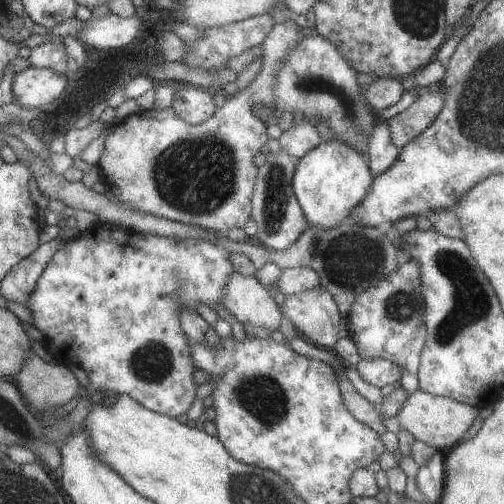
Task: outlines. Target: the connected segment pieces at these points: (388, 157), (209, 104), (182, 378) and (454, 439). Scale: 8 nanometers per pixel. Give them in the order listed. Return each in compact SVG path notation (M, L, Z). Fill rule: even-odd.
M378 119L373 126L365 154L369 159L370 172L375 177L385 173L396 162L400 149L392 142L386 120Z
M188 86L177 90L171 107L178 118L188 124L197 125L217 111L214 102L213 93L198 86Z
M99 220L58 247L24 305L32 313L31 324L45 336L45 347L55 362L84 369L90 381L88 392L94 395L97 390L112 390L131 396L148 410L176 419L190 409L198 387L192 375L191 342L181 327L181 311L184 306L198 312L200 304L215 310L223 307L223 291L233 274L229 254L222 245L209 240L177 241Z
M418 389L408 395L397 417L401 428L408 430L416 441L422 441L424 444L433 446L437 451L446 453L462 440L468 428L480 414L480 410L469 404L450 397L434 396Z

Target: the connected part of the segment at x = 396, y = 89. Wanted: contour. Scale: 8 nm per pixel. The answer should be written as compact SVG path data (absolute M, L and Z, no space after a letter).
M377 77L364 86L363 97L375 112L396 104L403 93L401 80Z

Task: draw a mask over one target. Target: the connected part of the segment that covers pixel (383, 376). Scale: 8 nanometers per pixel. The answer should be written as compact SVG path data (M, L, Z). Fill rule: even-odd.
M361 359L356 368L364 382L380 389L390 384L397 386L402 376L400 366L388 359Z

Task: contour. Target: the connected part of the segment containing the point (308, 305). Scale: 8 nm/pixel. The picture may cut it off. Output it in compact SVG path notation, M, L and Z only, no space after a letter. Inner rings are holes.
M318 286L286 295L280 308L305 340L318 348L334 349L342 316L335 298L327 290Z

